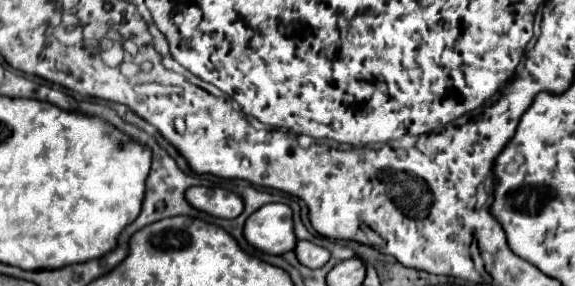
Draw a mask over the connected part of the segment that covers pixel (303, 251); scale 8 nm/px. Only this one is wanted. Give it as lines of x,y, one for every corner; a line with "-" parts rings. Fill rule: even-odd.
297,242
295,246
295,256
297,260
307,266
307,268
321,268
329,260
329,250
313,244
313,242

